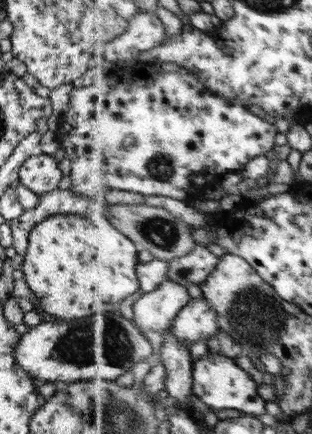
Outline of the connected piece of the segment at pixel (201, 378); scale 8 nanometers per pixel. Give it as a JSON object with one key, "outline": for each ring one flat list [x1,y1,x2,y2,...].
{"outline":[[207,353,207,356,194,361,194,392,210,410,229,410,233,408,242,415,267,414,267,400,259,394,259,384,251,374,237,364,237,359,221,353]]}

